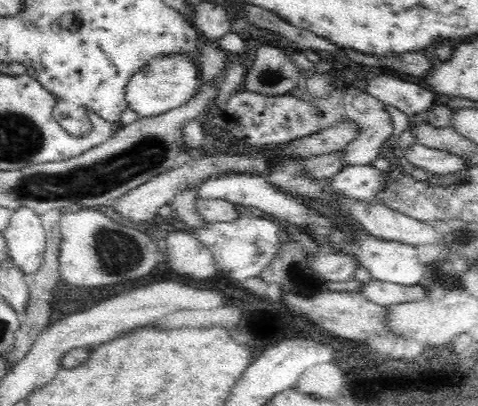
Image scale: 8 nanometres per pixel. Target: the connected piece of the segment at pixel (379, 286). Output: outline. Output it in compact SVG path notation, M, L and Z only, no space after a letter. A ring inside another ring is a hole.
M375 279L363 283L360 294L381 306L403 304L403 302L417 302L429 298L425 283L414 286L402 286Z

